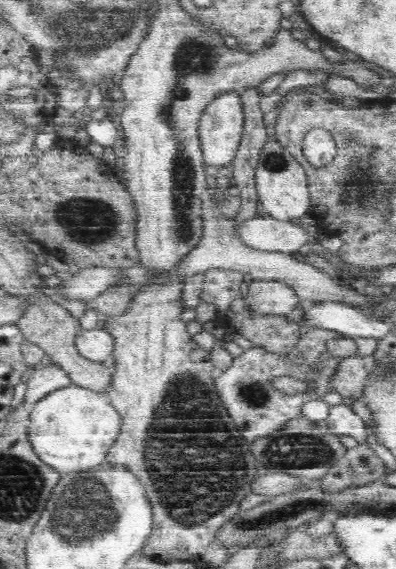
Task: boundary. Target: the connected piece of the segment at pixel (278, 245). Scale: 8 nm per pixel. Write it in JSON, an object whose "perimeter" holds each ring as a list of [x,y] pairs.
{"perimeter":[[[257,216],[236,226],[236,230],[244,245],[255,250],[292,254],[311,245],[310,234],[296,222]]]}

